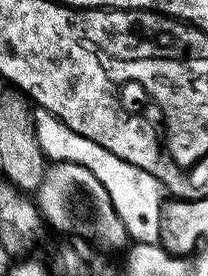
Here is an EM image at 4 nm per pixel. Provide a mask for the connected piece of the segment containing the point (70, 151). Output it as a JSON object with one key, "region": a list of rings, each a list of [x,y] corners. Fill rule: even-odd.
{"region":[[[40,111],[35,116],[34,128],[36,141],[40,143],[41,149],[49,160],[57,163],[77,163],[90,169],[90,173],[98,177],[108,199],[112,202],[112,207],[116,210],[116,216],[124,222],[125,232],[132,234],[133,231],[134,234],[140,235],[136,237],[144,241],[151,240],[157,234],[162,208],[162,200],[160,201],[162,184],[159,179],[139,167],[130,166],[97,142],[74,133],[69,126],[48,111]]]}

